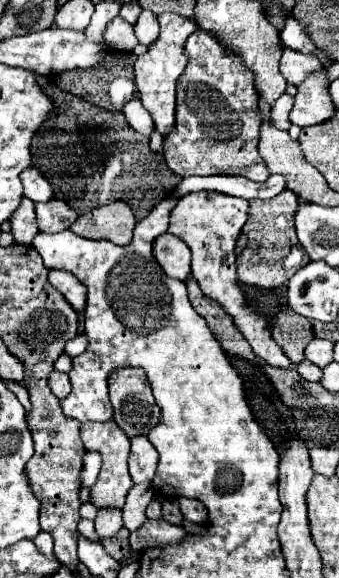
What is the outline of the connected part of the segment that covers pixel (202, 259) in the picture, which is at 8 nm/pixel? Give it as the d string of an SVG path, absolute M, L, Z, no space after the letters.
M208 191L188 193L172 209L168 233L186 241L186 245L192 249L192 277L198 281L202 293L214 299L216 303L220 303L222 309L232 317L236 329L244 335L244 339L250 343L254 353L264 359L268 365L286 369L292 365L290 359L284 355L280 345L272 339L268 321L260 313L256 313L256 309L246 305L246 295L236 281L234 245L246 219L248 219L248 201L240 197L230 197L224 193L208 193Z

